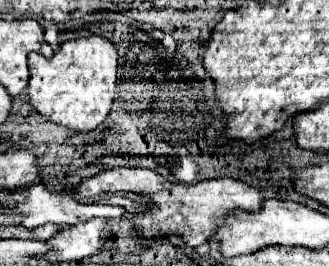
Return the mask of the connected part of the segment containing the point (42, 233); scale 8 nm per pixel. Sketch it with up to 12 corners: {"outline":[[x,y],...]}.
{"outline":[[54,223],[36,227],[31,232],[36,239],[48,239],[60,233]]}

